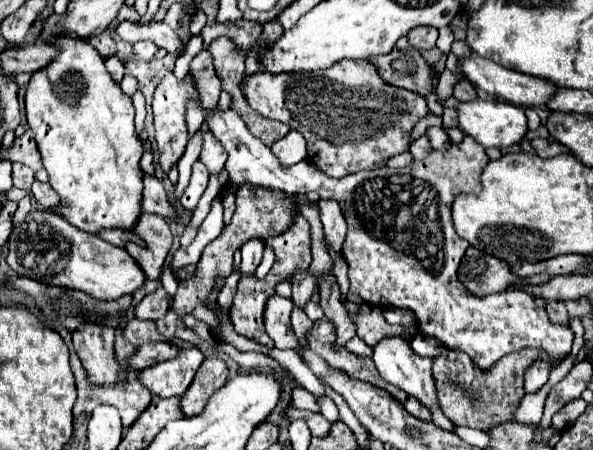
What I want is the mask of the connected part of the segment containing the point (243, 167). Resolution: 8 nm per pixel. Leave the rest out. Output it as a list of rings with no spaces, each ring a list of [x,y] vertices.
[[[204,48],[192,62],[190,72],[196,80],[198,98],[202,102],[202,108],[206,110],[206,122],[210,126],[210,132],[222,142],[222,146],[228,152],[226,170],[230,174],[232,184],[244,184],[250,182],[254,186],[266,186],[266,188],[278,188],[290,194],[306,194],[306,192],[318,192],[320,198],[334,198],[342,214],[348,222],[348,236],[342,248],[342,254],[350,266],[350,290],[356,292],[366,304],[372,306],[396,306],[404,310],[412,310],[416,316],[416,328],[422,334],[428,334],[436,338],[444,348],[448,350],[460,350],[472,358],[472,362],[488,370],[496,360],[502,356],[528,348],[538,346],[544,348],[554,360],[558,362],[562,356],[566,356],[572,348],[574,332],[568,324],[552,324],[552,320],[546,314],[546,308],[540,308],[534,304],[534,296],[524,290],[508,290],[490,294],[484,298],[472,296],[456,276],[456,270],[460,266],[460,260],[468,248],[466,240],[458,238],[454,224],[452,224],[452,200],[460,192],[476,192],[480,190],[480,172],[488,164],[488,156],[484,148],[474,142],[470,136],[466,136],[460,144],[450,142],[444,150],[432,150],[424,160],[410,162],[406,168],[392,170],[392,168],[376,168],[376,170],[362,170],[352,176],[344,178],[330,178],[324,176],[314,164],[308,164],[308,160],[292,164],[292,166],[280,166],[276,156],[268,146],[264,146],[258,138],[254,138],[244,124],[242,116],[236,110],[218,110],[218,96],[220,96],[220,80],[214,72],[212,56]]]

